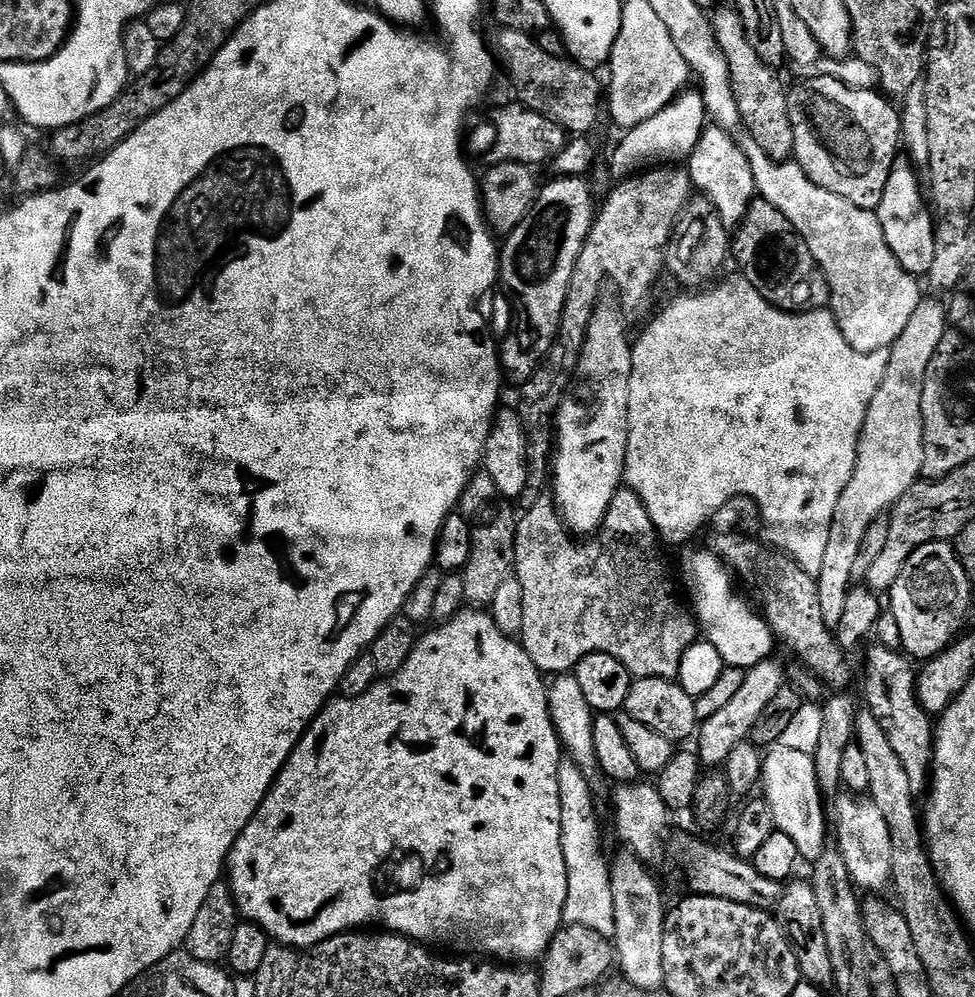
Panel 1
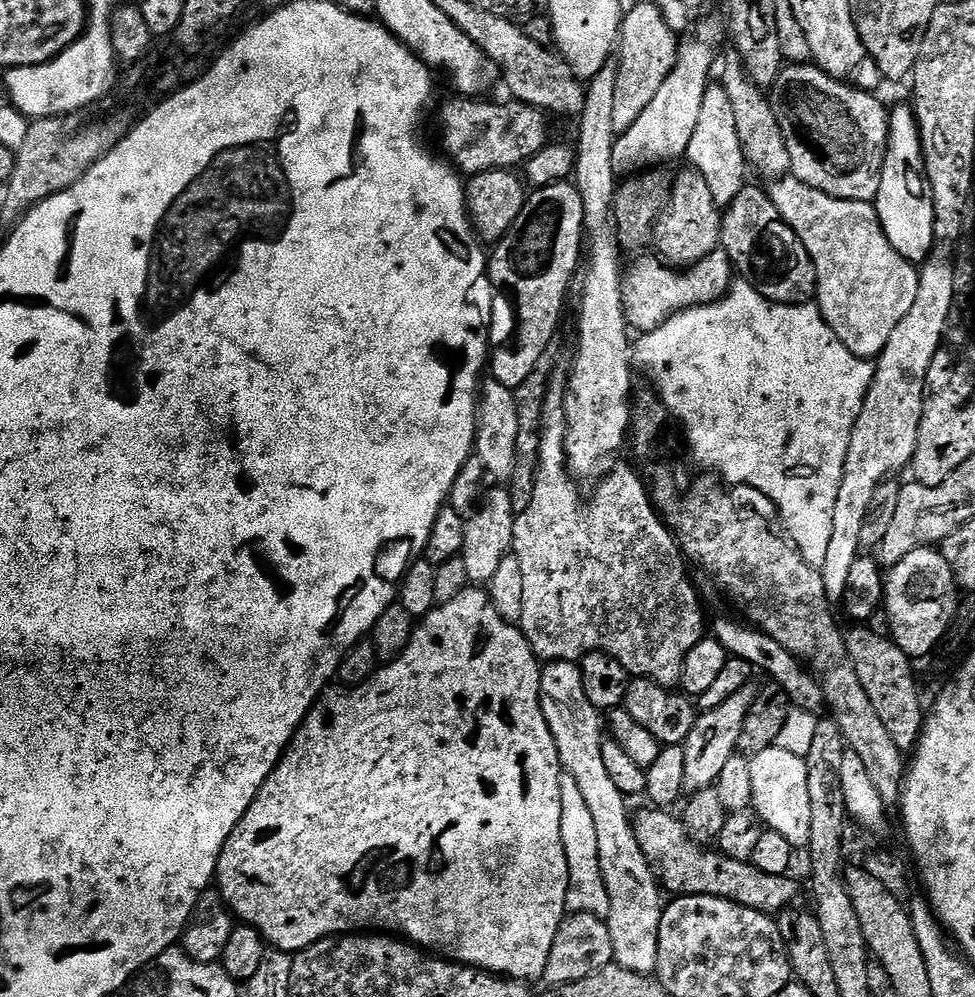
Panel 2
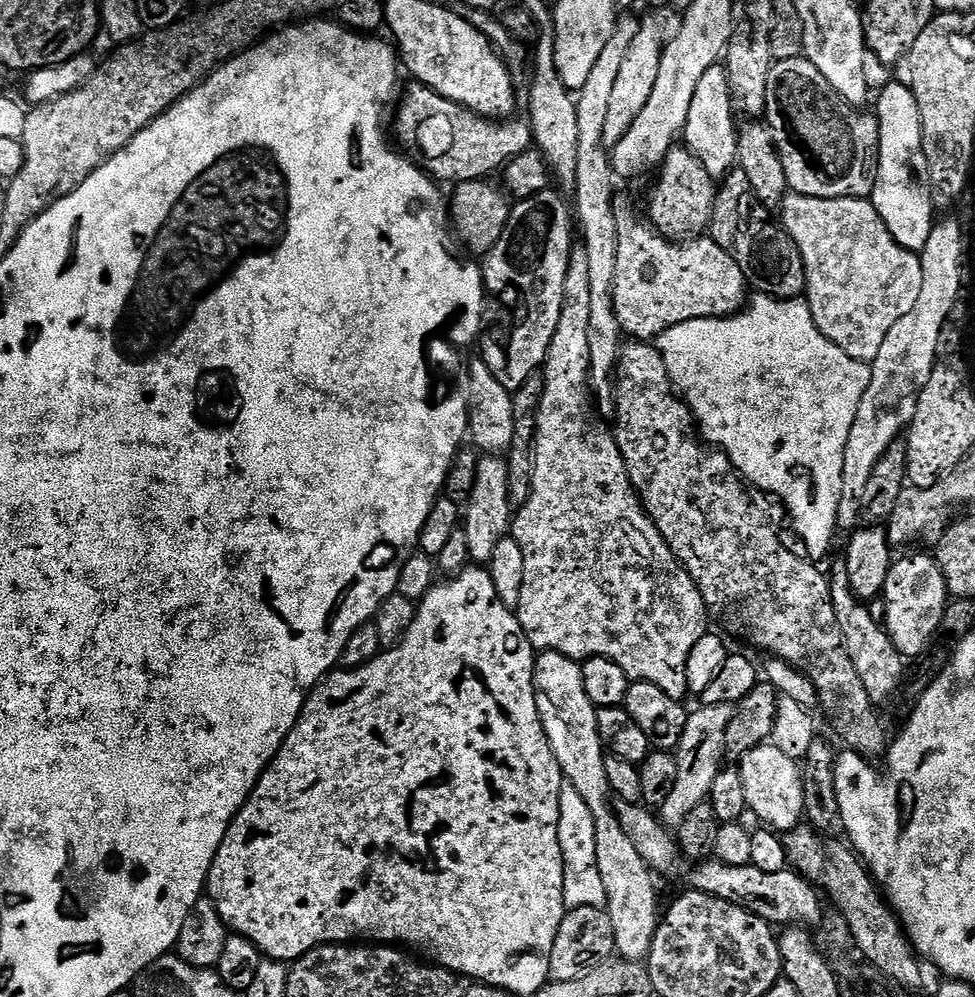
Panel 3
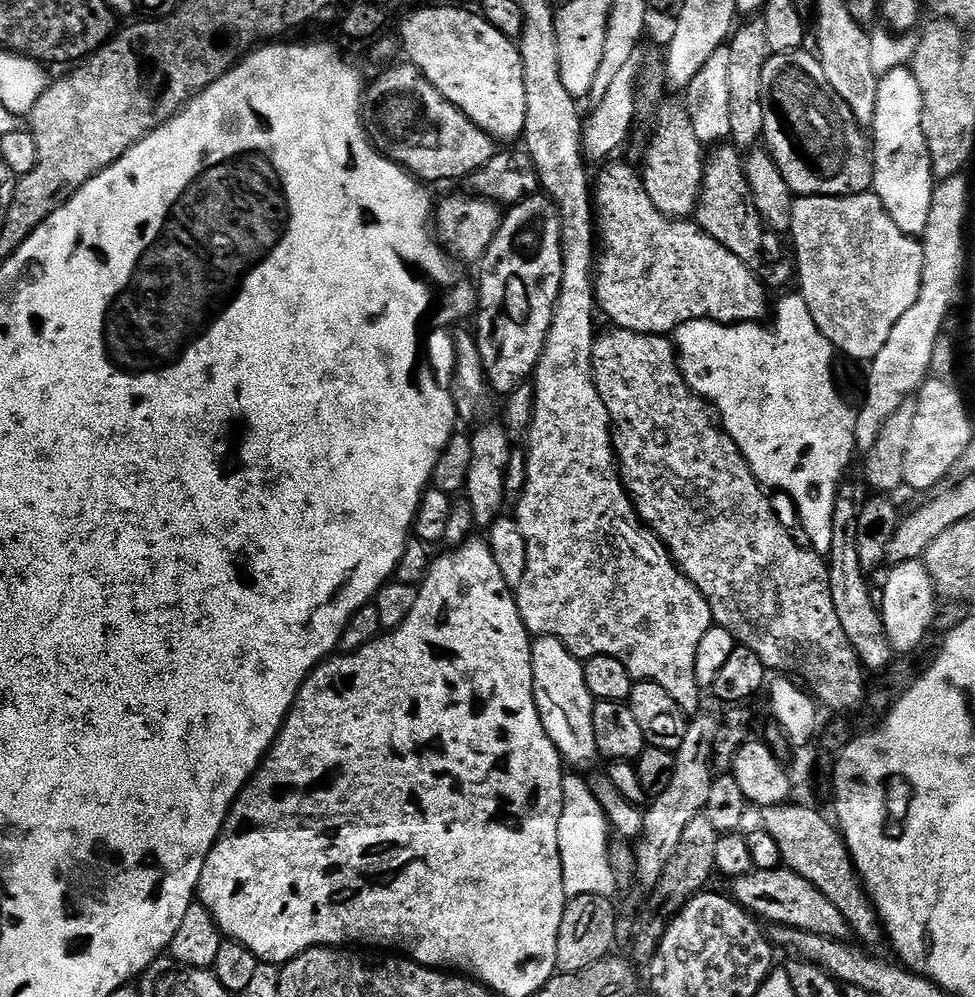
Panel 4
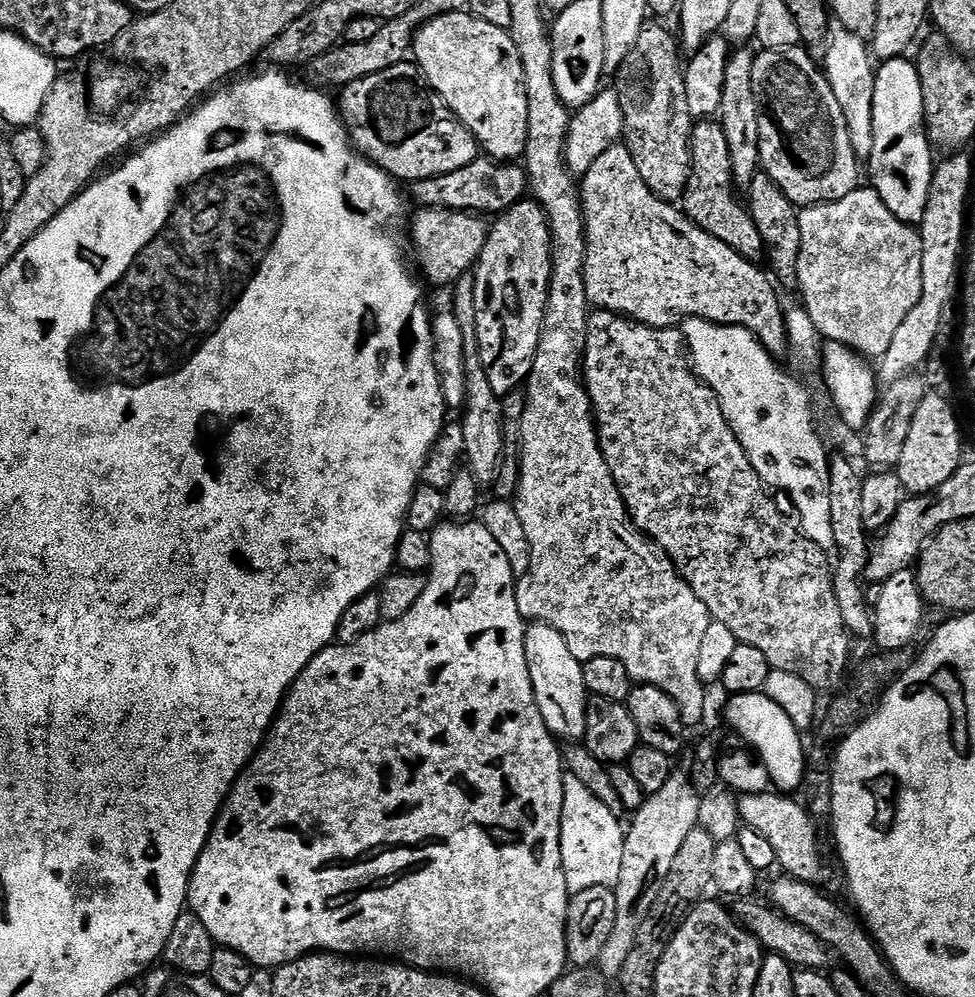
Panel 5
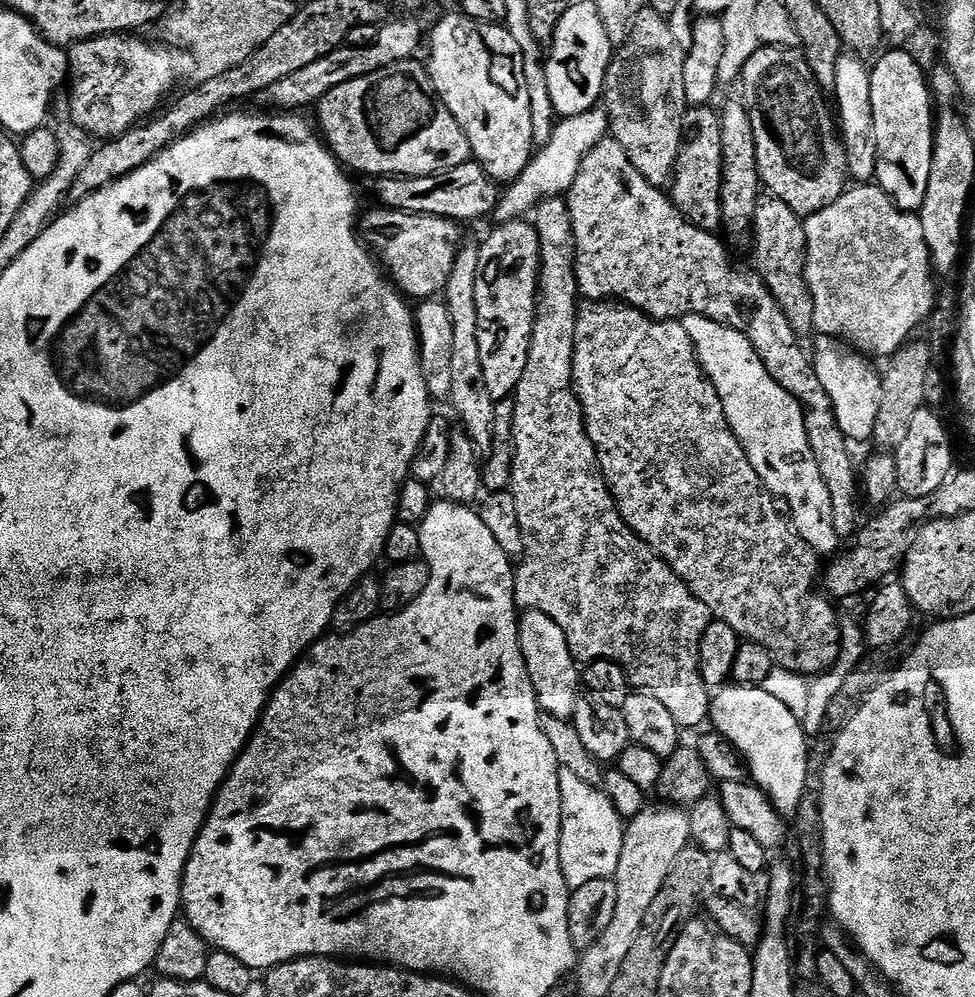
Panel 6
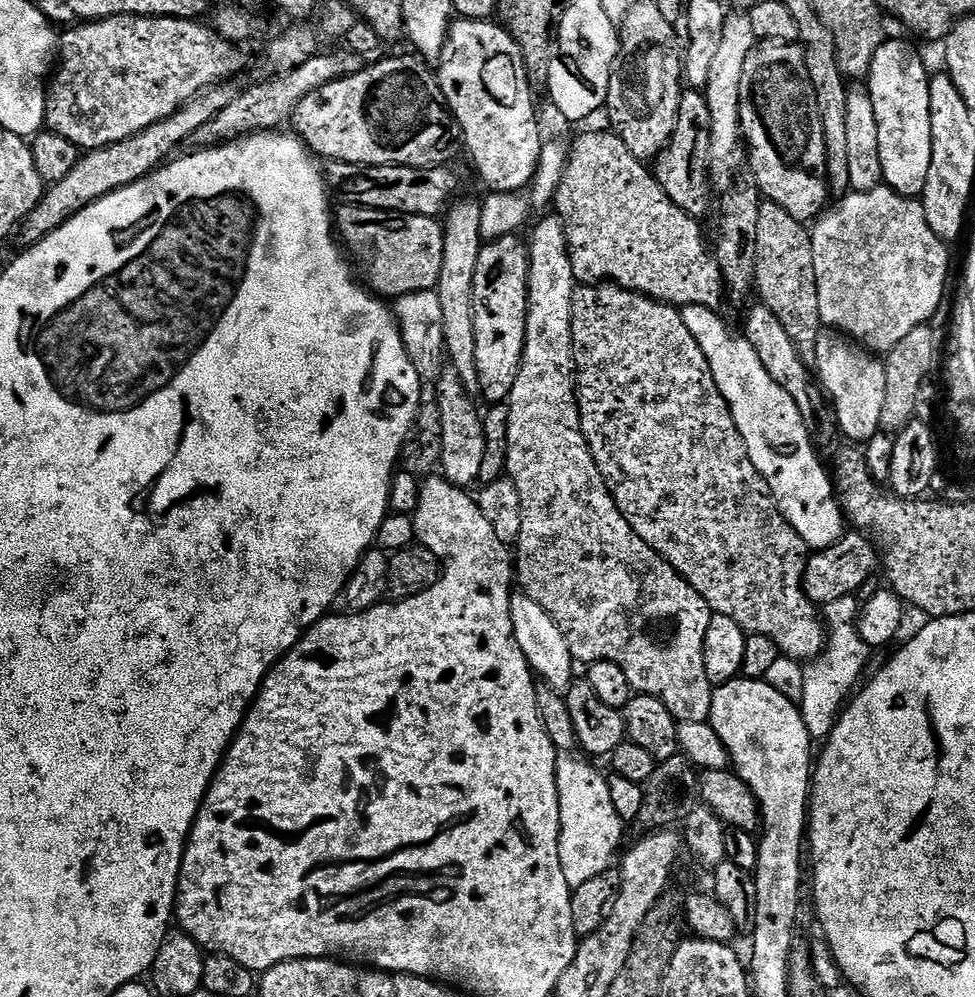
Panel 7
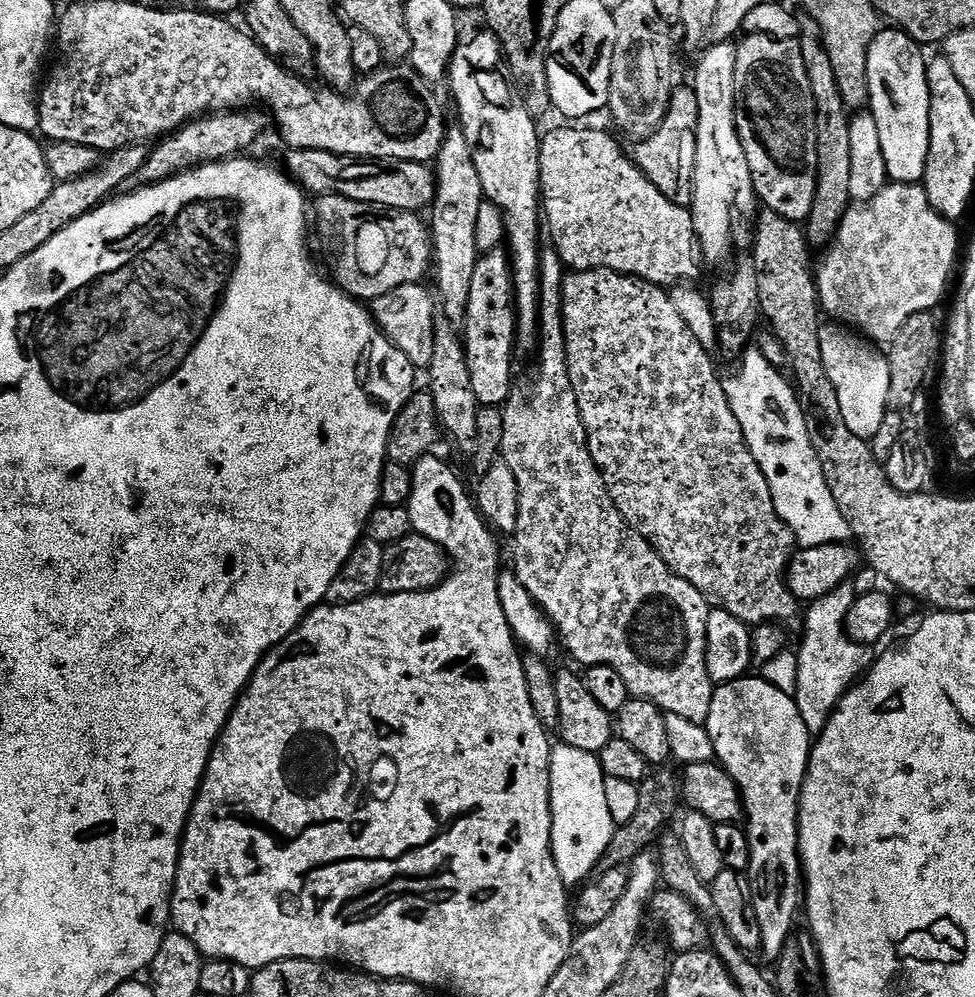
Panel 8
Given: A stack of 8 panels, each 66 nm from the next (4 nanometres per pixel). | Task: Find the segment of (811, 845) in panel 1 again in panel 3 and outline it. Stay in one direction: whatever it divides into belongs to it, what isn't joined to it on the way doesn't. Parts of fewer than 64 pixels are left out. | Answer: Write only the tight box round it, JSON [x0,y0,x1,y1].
[738,742,805,834]

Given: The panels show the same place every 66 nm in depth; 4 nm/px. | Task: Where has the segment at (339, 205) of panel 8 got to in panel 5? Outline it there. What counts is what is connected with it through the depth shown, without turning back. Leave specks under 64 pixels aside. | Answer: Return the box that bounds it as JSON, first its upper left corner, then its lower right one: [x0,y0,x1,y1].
[412,208,489,285]

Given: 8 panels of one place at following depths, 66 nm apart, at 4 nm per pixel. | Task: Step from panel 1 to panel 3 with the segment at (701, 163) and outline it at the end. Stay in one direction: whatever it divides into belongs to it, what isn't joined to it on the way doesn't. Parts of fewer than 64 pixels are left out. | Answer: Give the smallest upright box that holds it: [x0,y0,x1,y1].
[682,63,738,182]

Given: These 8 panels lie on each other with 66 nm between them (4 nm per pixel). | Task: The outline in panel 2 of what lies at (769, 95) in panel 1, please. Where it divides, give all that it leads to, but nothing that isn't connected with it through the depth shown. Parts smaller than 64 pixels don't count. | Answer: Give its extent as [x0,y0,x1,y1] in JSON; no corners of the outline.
[722,62,792,178]

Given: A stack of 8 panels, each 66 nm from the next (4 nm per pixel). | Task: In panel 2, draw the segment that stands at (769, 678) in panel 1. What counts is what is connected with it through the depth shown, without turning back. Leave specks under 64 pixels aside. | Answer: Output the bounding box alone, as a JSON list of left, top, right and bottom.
[682,682,757,794]

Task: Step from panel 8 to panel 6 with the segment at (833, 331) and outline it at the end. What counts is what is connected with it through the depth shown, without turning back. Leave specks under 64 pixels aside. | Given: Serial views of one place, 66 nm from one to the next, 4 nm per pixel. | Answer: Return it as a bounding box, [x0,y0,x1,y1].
[814,335,880,441]

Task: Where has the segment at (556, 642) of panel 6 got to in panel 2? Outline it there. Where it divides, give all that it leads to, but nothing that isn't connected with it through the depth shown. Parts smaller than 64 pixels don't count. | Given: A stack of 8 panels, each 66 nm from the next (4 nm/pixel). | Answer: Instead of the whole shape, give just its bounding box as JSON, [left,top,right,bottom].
[540,660,666,975]

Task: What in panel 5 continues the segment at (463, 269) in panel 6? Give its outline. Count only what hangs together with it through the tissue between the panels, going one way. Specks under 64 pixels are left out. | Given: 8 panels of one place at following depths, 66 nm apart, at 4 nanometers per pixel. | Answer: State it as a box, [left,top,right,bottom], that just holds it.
[451,275,504,486]

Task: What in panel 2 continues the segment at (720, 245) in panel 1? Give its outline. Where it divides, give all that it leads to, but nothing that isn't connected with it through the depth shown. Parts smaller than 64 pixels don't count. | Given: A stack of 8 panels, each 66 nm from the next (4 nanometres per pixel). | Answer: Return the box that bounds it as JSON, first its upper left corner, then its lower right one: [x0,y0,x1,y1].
[654,170,721,270]

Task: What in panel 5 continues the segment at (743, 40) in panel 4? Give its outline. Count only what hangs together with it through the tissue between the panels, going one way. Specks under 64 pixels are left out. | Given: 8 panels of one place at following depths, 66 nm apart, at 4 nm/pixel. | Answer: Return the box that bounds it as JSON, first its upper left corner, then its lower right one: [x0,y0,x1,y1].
[718,46,761,190]

